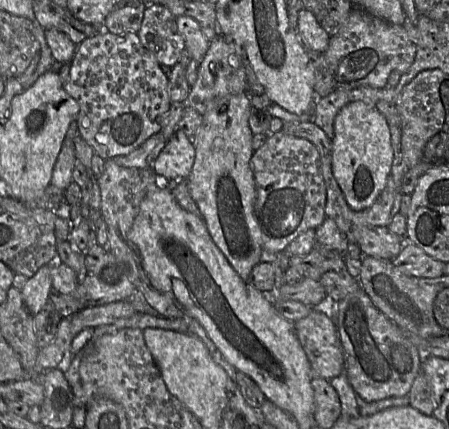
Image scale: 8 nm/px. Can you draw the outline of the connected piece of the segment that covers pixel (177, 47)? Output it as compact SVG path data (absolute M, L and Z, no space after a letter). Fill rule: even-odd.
M148 4L138 36L142 45L154 54L160 65L173 67L185 48L176 18L163 4Z

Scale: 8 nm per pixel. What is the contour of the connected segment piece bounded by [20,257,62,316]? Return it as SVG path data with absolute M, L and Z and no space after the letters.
M55 257L50 263L42 266L20 290L26 309L35 316L49 301L52 289L51 268L62 263Z

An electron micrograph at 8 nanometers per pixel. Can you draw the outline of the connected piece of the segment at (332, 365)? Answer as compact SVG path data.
M315 308L306 317L294 322L297 337L307 355L313 378L330 381L345 370L344 353L340 344L336 324Z

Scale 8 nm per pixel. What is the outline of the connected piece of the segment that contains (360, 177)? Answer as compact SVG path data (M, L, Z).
M353 101L341 108L334 120L332 169L346 202L353 210L363 210L375 202L387 184L393 157L389 125L375 106Z

